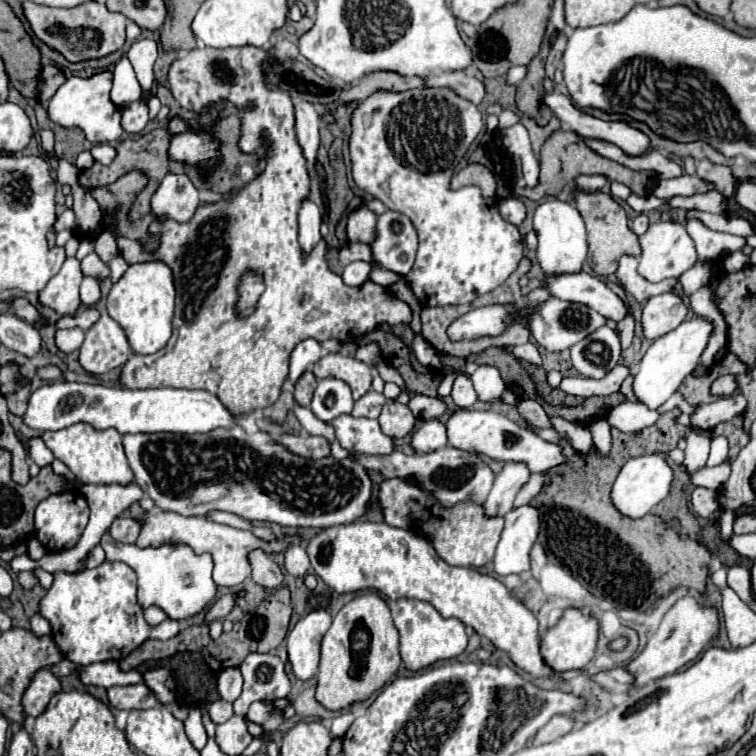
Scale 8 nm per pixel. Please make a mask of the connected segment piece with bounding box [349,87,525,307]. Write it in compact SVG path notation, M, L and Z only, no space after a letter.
M419 87L413 91L375 91L369 99L357 103L351 115L351 173L359 189L381 199L387 209L407 215L419 233L419 251L413 269L405 275L415 297L425 307L471 303L479 295L499 287L523 259L525 243L515 225L499 215L497 203L483 199L479 187L451 189L451 177L455 167L465 157L469 145L483 129L483 117L479 109L461 99L453 89Z

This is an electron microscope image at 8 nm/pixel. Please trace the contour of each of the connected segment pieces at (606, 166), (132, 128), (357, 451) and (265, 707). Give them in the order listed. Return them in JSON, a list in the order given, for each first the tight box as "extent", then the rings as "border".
[{"extent":[517,131,657,201],"border":[[[555,131],[545,145],[541,147],[541,155],[539,155],[539,163],[541,163],[541,175],[539,175],[539,185],[535,189],[517,189],[517,195],[525,195],[533,201],[539,201],[541,197],[549,197],[549,195],[559,195],[561,189],[565,185],[569,185],[577,175],[605,175],[609,181],[619,181],[623,185],[627,185],[635,195],[639,197],[647,197],[653,193],[653,187],[657,183],[657,177],[653,171],[633,171],[627,165],[621,165],[617,161],[605,159],[601,155],[597,155],[595,151],[591,151],[583,137],[573,133],[573,131]]]},{"extent":[123,93,149,135],"border":[[[145,93],[141,95],[141,99],[129,103],[123,109],[123,129],[133,135],[133,133],[141,133],[145,129],[145,125],[149,123],[149,115],[147,115],[147,105],[141,103],[145,101]]]},{"extent":[331,415,395,461],"border":[[[341,415],[331,421],[331,425],[335,427],[337,441],[349,451],[349,459],[353,461],[357,461],[357,455],[389,455],[395,447],[393,439],[381,431],[377,419],[355,419],[353,415]]]},{"extent":[246,701,274,725],"border":[[[256,701],[250,705],[246,716],[250,721],[264,725],[272,717],[274,709],[270,702]]]}]

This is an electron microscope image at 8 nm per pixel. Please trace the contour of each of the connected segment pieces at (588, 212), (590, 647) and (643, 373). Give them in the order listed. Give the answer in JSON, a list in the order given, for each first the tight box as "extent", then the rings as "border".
[{"extent":[575,191,641,275],"border":[[[579,191],[575,197],[575,207],[579,209],[585,225],[587,225],[587,237],[589,237],[589,265],[597,275],[611,275],[617,269],[617,261],[621,255],[641,255],[641,245],[639,237],[629,229],[627,225],[627,215],[623,207],[611,199],[611,195],[601,193],[601,191]]]},{"extent":[541,609,597,673],"border":[[[565,609],[563,617],[557,621],[555,627],[551,627],[545,637],[541,639],[541,655],[549,667],[553,667],[557,673],[567,669],[583,669],[595,655],[597,645],[597,619],[589,613],[583,613],[581,609]]]},{"extent":[633,317,713,409],"border":[[[691,317],[691,319],[683,321],[677,329],[655,339],[653,345],[649,347],[649,351],[643,355],[643,359],[639,363],[639,371],[635,373],[633,391],[635,391],[637,399],[641,403],[649,405],[651,409],[665,403],[677,391],[681,381],[687,375],[691,375],[695,371],[695,367],[699,365],[701,355],[709,343],[709,335],[713,335],[713,323],[709,323],[707,319],[701,319],[701,317]]]}]

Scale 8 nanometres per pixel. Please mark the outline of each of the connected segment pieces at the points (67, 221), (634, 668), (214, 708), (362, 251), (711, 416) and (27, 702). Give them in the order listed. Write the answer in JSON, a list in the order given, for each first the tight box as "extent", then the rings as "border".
[{"extent":[53,209,75,233],"border":[[[65,209],[65,213],[61,213],[61,215],[57,217],[57,223],[53,225],[53,231],[59,233],[59,231],[63,231],[63,229],[73,229],[73,227],[75,227],[75,215],[73,215],[71,209]]]},{"extent":[623,595,719,687],"border":[[[685,595],[665,613],[661,627],[647,641],[645,649],[633,661],[629,661],[623,669],[633,675],[633,687],[641,687],[643,679],[651,681],[651,679],[661,679],[665,675],[671,675],[683,665],[691,663],[703,651],[705,643],[717,635],[717,629],[719,629],[717,611],[701,605],[693,595]]]},{"extent":[209,699,233,725],"border":[[[225,699],[215,701],[215,703],[209,705],[209,717],[211,717],[211,721],[213,721],[215,725],[219,725],[219,723],[225,721],[225,719],[229,719],[231,715],[233,715],[233,707],[231,707],[231,703],[225,701]]]},{"extent":[339,243,371,263],"border":[[[345,243],[339,249],[339,261],[341,263],[351,263],[351,261],[357,261],[357,259],[371,261],[371,253],[369,253],[367,245],[363,245],[363,243]]]},{"extent":[691,391,747,431],"border":[[[735,391],[733,395],[719,397],[713,403],[697,405],[697,411],[691,415],[691,421],[693,421],[693,425],[697,425],[701,429],[709,429],[711,431],[717,423],[729,421],[735,415],[741,415],[745,403],[747,403],[747,399],[739,391]]]},{"extent":[23,669,63,717],"border":[[[41,669],[35,673],[29,689],[23,695],[23,707],[25,715],[37,717],[45,707],[49,705],[49,699],[57,695],[57,691],[63,691],[61,681],[55,675],[49,675],[49,669]]]}]

